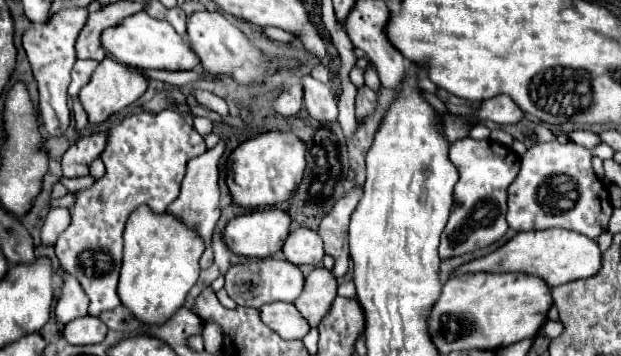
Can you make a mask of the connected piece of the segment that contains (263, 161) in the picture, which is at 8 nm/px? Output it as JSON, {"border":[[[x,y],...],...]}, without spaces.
{"border":[[[267,132],[239,144],[229,156],[231,176],[227,188],[233,202],[243,208],[265,208],[293,198],[305,168],[305,146],[291,132]]]}

